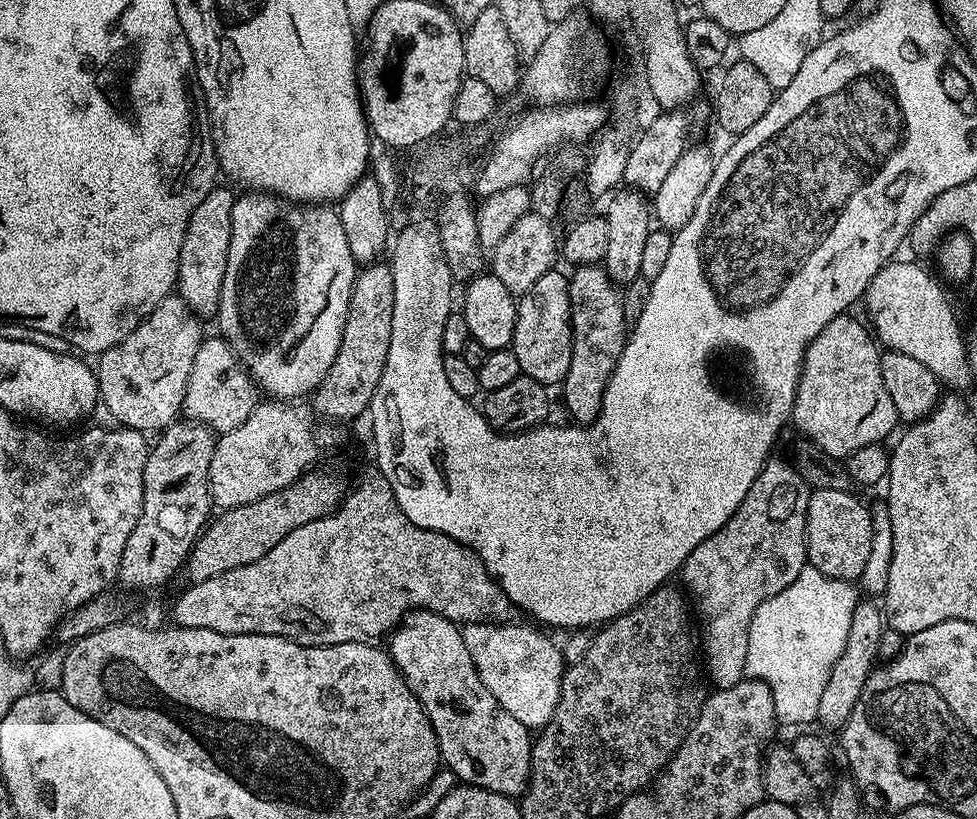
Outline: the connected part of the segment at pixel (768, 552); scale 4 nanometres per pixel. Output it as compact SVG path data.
M778 456L770 458L764 466L763 471L760 472L758 478L754 480L753 486L750 486L750 490L746 492L746 496L742 500L741 506L738 506L738 510L735 511L734 516L731 516L724 524L722 530L716 531L710 535L702 543L690 552L690 556L684 563L684 567L681 569L681 577L684 576L684 582L686 584L689 599L692 601L693 607L697 608L698 614L701 618L702 634L700 633L700 648L702 651L702 664L704 667L705 675L709 680L709 683L715 688L729 689L730 686L736 686L738 682L745 679L746 670L746 654L749 652L749 626L752 621L753 614L756 612L758 606L766 600L766 598L773 597L774 594L780 593L788 585L792 585L798 574L804 567L807 567L807 554L806 554L806 530L807 530L807 510L808 502L812 489L807 482L802 478L799 469L795 465L790 466L788 463L778 459Z

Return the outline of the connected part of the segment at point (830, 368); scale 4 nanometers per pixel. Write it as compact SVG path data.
M852 314L834 318L808 344L804 371L796 387L791 423L796 424L807 443L837 458L853 456L862 446L887 441L892 427L898 424L894 401L882 382L881 349L873 333L864 328Z

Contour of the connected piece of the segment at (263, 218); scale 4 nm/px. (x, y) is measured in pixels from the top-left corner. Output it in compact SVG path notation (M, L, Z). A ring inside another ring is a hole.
M248 190L236 196L232 207L232 237L230 238L230 254L226 266L226 278L222 282L222 294L220 295L220 320L219 335L223 336L231 348L236 351L240 363L248 369L248 375L252 377L253 384L265 397L275 398L280 402L296 402L304 395L315 393L320 383L326 378L330 366L334 366L334 358L340 349L342 342L342 330L346 326L348 307L350 306L350 294L356 281L358 265L356 259L350 254L350 245L346 242L346 230L342 230L340 213L335 207L328 204L297 204L290 200L282 200L266 192Z

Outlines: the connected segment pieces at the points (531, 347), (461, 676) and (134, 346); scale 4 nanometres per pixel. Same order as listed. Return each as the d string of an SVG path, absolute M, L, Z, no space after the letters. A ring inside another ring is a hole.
M553 270L542 274L530 290L516 301L514 338L511 342L514 358L518 358L521 373L545 386L563 385L566 370L570 370L572 353L572 323L570 322L570 294L568 276Z
M409 612L400 621L395 631L391 633L390 639L386 644L386 651L393 663L396 664L398 671L404 675L404 681L408 683L410 690L418 698L422 710L428 715L428 721L434 730L436 741L440 747L440 758L443 767L447 771L454 773L457 781L463 782L465 785L474 788L485 788L503 796L511 796L513 798L523 797L524 793L528 791L528 779L532 773L533 737L530 735L529 728L522 726L522 722L518 722L518 718L514 718L514 714L506 714L506 710L502 710L502 706L498 706L498 698L494 698L494 694L490 694L490 690L486 690L486 686L482 686L482 678L478 678L478 670L474 670L474 662L470 659L470 650L466 650L463 631L457 625L453 624L451 620L447 620L446 617L439 616L433 612Z
M179 294L167 296L118 346L99 353L100 365L95 365L96 381L100 383L100 400L108 408L120 426L133 428L145 434L156 434L168 427L181 415L186 394L186 382L194 366L194 354L198 354L206 332L200 329L201 317L188 309Z

